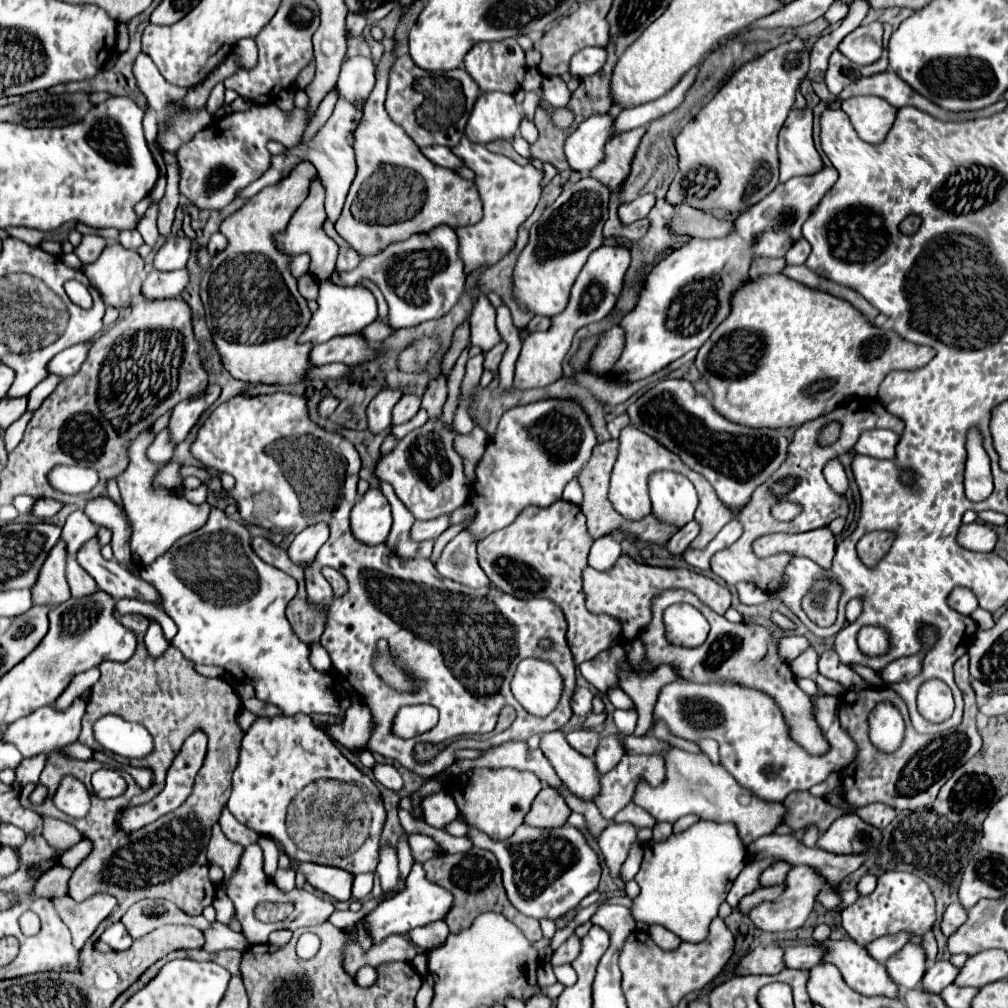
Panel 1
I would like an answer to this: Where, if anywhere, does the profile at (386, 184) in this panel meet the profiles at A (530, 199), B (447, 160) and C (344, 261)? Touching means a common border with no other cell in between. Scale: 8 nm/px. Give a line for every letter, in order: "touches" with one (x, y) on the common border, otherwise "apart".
A: touches (482, 208)
B: touches (433, 162)
C: touches (356, 250)

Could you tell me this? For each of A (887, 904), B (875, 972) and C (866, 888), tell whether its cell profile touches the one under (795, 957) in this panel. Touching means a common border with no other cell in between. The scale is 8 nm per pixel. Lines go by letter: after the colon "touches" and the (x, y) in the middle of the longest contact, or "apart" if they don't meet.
A: apart
B: touches (809, 944)
C: apart

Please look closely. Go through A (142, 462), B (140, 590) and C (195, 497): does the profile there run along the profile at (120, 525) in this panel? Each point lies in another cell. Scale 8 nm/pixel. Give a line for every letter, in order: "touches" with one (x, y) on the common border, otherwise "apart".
A: touches (128, 538)
B: touches (125, 567)
C: apart

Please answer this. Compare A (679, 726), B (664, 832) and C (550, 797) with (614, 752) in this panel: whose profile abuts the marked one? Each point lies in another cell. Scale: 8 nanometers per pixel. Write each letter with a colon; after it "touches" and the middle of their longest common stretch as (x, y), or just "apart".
A: apart
B: apart
C: apart

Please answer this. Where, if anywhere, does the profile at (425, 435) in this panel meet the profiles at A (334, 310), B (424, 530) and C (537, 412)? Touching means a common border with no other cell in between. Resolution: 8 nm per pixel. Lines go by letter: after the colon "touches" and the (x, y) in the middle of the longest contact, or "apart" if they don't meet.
A: apart
B: touches (433, 518)
C: touches (463, 502)

